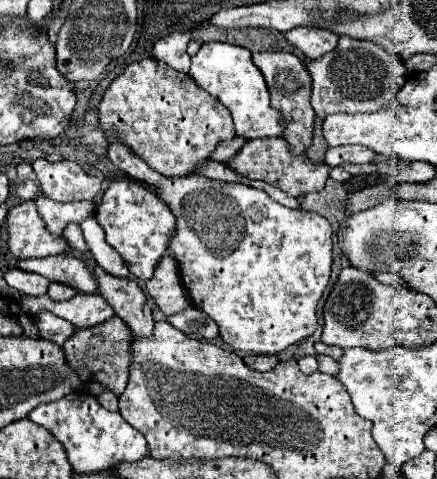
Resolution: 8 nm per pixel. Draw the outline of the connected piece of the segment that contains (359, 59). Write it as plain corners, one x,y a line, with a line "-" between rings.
341,36
337,48
315,62
309,62
307,70
313,78
311,104
319,118
337,112
379,112
395,100
397,90
409,78
409,72
401,58
385,52
377,44
355,40
349,36

